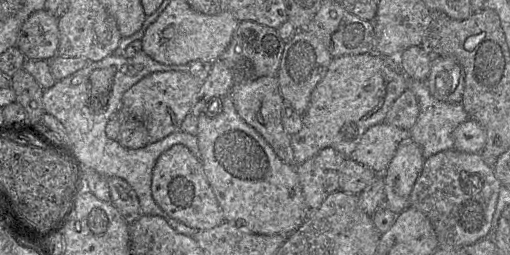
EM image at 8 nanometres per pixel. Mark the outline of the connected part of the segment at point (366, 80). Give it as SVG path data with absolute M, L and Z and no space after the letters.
M377 53L334 58L311 94L301 130L289 136L294 167L328 147L350 158L365 131L384 121L394 101L407 89L408 80Z

